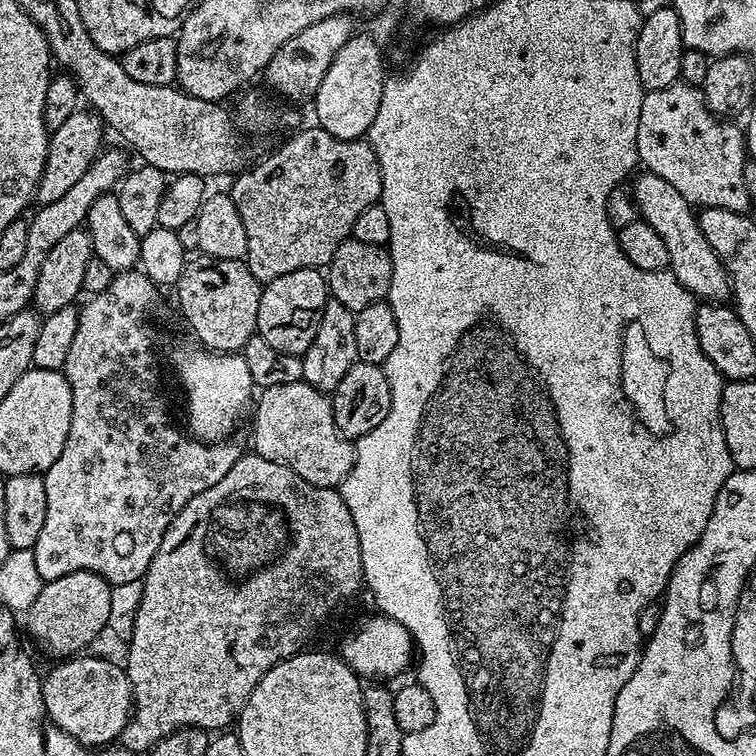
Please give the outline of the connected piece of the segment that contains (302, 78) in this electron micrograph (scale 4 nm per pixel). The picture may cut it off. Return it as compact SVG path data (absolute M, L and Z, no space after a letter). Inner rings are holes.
M347 12L334 14L330 18L322 18L322 22L314 22L314 26L306 26L302 34L294 34L286 46L270 58L262 73L262 80L268 83L272 92L277 92L284 100L293 100L300 104L303 100L311 101L315 97L318 86L322 86L322 78L326 78L326 70L334 62L334 54L346 46L351 36L357 35L358 28L351 15Z

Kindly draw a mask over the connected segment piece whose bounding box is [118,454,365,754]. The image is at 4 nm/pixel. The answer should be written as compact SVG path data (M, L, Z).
M241 454L234 467L210 490L202 490L184 509L176 515L174 522L166 530L162 538L162 546L158 546L158 554L148 567L143 579L141 604L138 606L134 620L132 639L127 641L128 664L126 671L132 687L132 716L122 730L119 738L121 748L133 754L147 753L162 738L169 736L180 728L202 728L205 730L224 730L235 725L240 718L241 710L246 706L254 686L263 676L286 658L305 651L308 639L335 614L359 588L365 587L364 571L362 570L362 550L358 530L354 526L354 518L350 518L350 510L344 499L335 488L323 488L306 482L306 478L298 478L294 470L282 466L273 460L267 460L255 454Z

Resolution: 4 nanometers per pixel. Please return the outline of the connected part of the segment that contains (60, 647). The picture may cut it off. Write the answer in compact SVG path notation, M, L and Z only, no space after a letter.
M78 570L74 574L62 574L43 586L34 604L26 611L28 632L56 658L72 658L83 653L108 628L110 596L113 585L98 574Z

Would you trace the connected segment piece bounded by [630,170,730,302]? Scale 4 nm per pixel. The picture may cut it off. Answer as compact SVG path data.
M641 171L631 181L631 184L630 193L635 201L637 213L647 224L654 226L655 232L662 237L662 242L666 242L666 250L670 250L668 268L672 277L687 292L691 292L701 301L727 301L730 296L728 272L724 268L723 262L718 258L718 254L714 254L710 242L706 242L693 205L678 190L674 190L669 182L650 171Z

